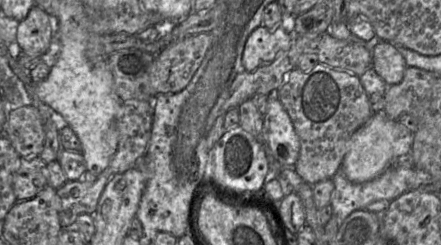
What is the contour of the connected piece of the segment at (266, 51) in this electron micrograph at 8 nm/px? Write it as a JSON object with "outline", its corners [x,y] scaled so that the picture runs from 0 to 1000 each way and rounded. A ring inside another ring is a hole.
{"outline":[[[633,98],[621,118],[590,102],[565,143],[551,224],[549,265],[571,294],[615,261],[626,233],[653,204],[662,171],[660,139]]]}

